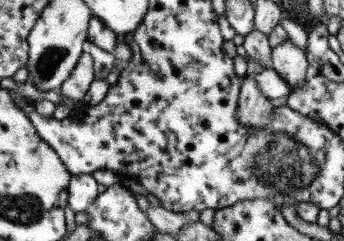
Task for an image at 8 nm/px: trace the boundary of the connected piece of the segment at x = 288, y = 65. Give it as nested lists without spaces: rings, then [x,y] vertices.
[[[285,40],[273,48],[271,58],[272,69],[287,81],[292,89],[300,89],[306,83],[306,73],[310,66],[307,54],[291,44],[290,40]]]

